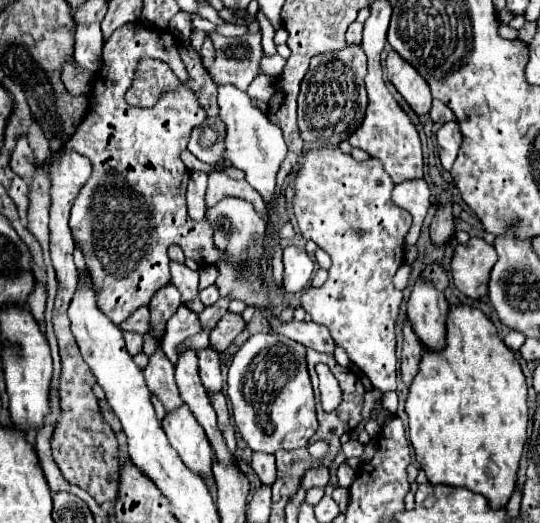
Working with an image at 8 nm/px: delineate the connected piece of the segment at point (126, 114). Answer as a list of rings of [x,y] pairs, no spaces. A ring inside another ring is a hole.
[[[142,21],[126,23],[104,41],[102,67],[96,73],[92,81],[92,91],[88,95],[90,101],[88,113],[78,125],[74,137],[66,143],[66,151],[76,151],[92,161],[92,175],[80,189],[72,205],[70,229],[74,241],[84,253],[86,267],[92,275],[98,307],[116,325],[120,325],[126,317],[130,317],[138,307],[148,305],[154,293],[170,281],[170,259],[168,259],[170,245],[178,245],[184,251],[186,259],[196,261],[200,267],[226,261],[226,255],[222,255],[222,251],[214,247],[214,229],[210,227],[210,223],[206,223],[206,217],[194,221],[186,211],[186,183],[190,179],[190,171],[182,163],[180,155],[188,147],[192,129],[202,127],[208,117],[198,95],[190,91],[186,83],[188,75],[186,65],[180,59],[178,39],[170,31],[146,27],[142,25]],[[142,57],[154,57],[164,61],[184,83],[176,93],[164,95],[150,109],[128,105],[124,97],[126,91],[132,87],[132,79],[138,69],[138,61]]]

